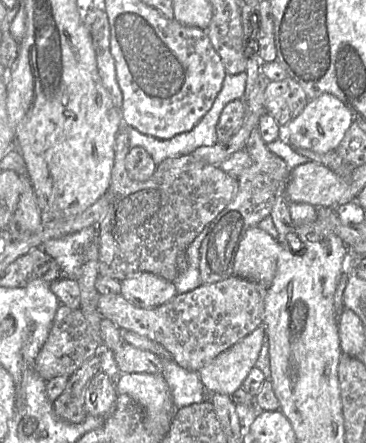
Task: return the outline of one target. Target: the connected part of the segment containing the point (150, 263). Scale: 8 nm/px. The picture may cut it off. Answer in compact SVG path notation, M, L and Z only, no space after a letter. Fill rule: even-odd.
M128 126L119 128L114 144L114 162L110 185L107 191L109 204L106 214L97 225L98 274L123 281L137 273L148 272L173 281L177 274L177 257L185 251L196 236L233 200L238 191L238 181L218 165L203 162L192 153L168 157L156 166L153 175L146 181L129 177L125 159L130 149Z

